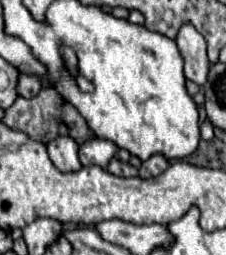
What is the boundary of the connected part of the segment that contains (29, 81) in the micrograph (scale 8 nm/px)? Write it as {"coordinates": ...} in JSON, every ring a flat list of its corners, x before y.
{"coordinates":[[20,73,20,75,18,75,18,85,16,85,18,95,30,99,30,97,34,97,40,89,42,89,42,81,40,81,38,75,28,75,28,73]]}

